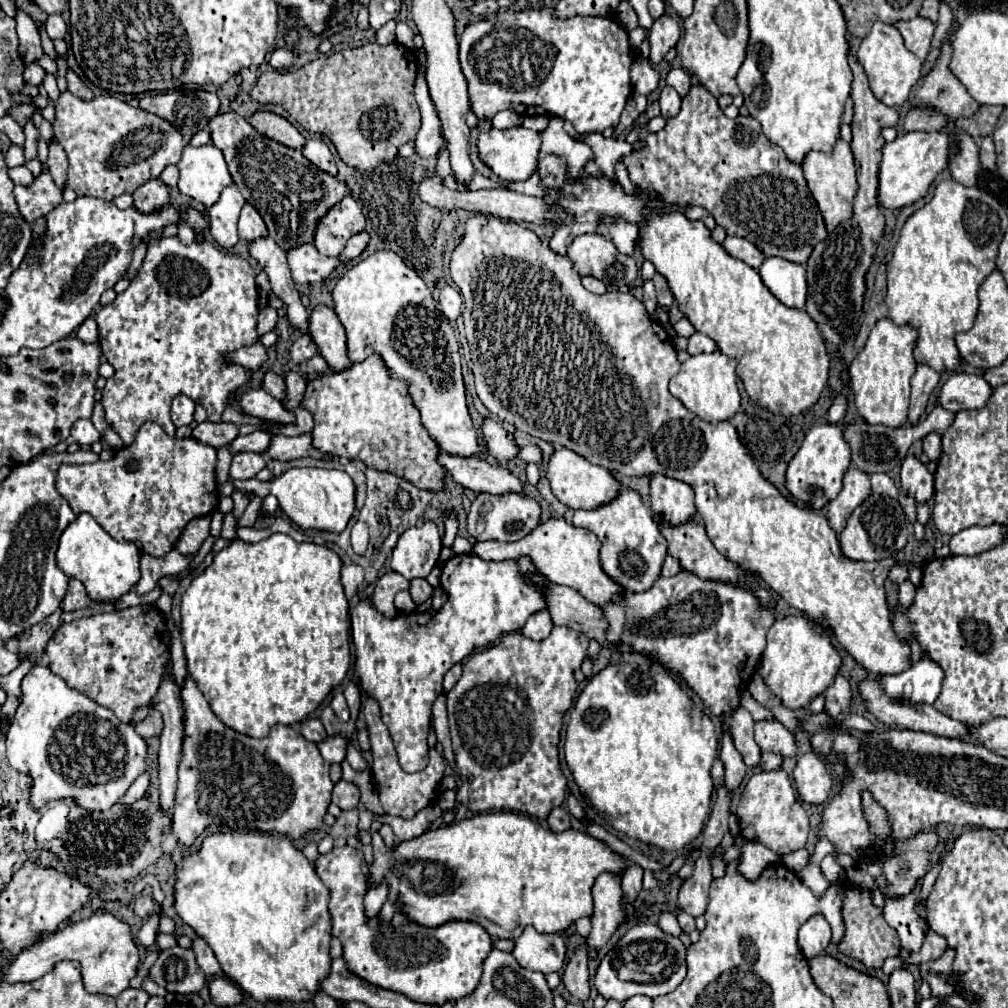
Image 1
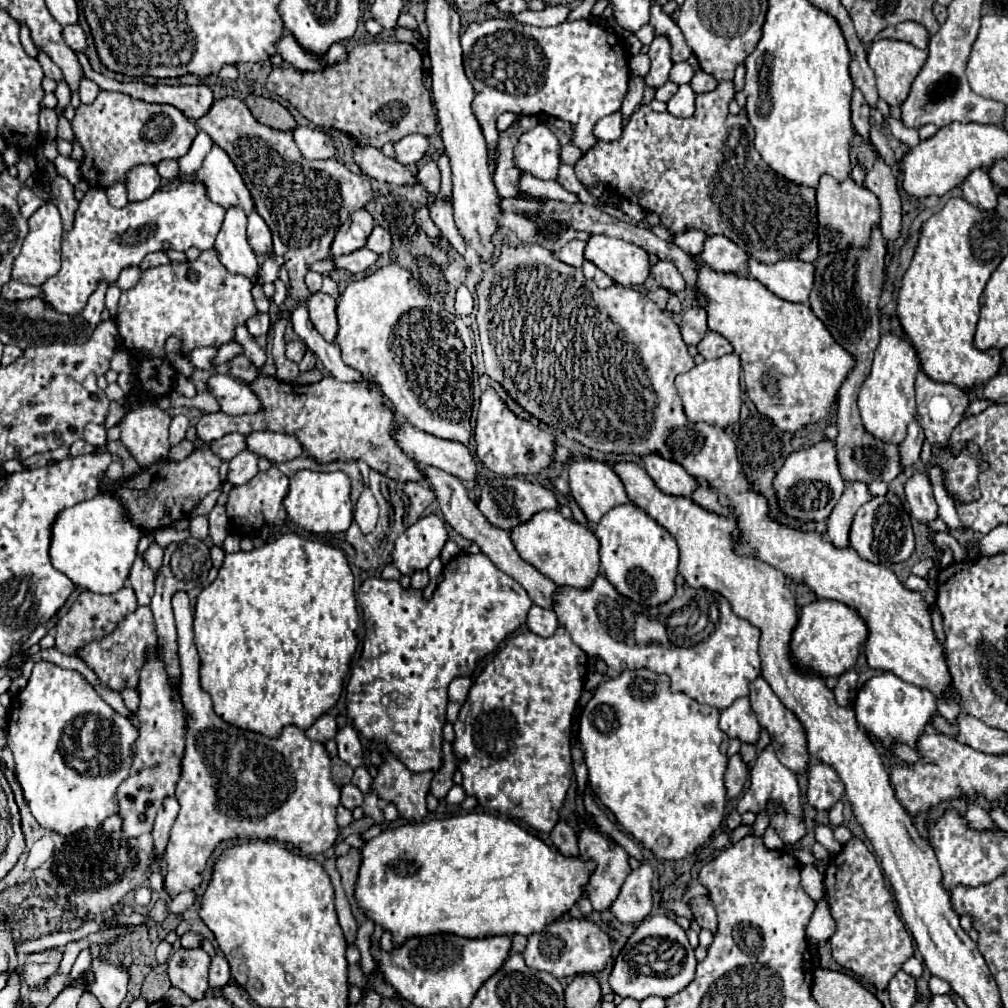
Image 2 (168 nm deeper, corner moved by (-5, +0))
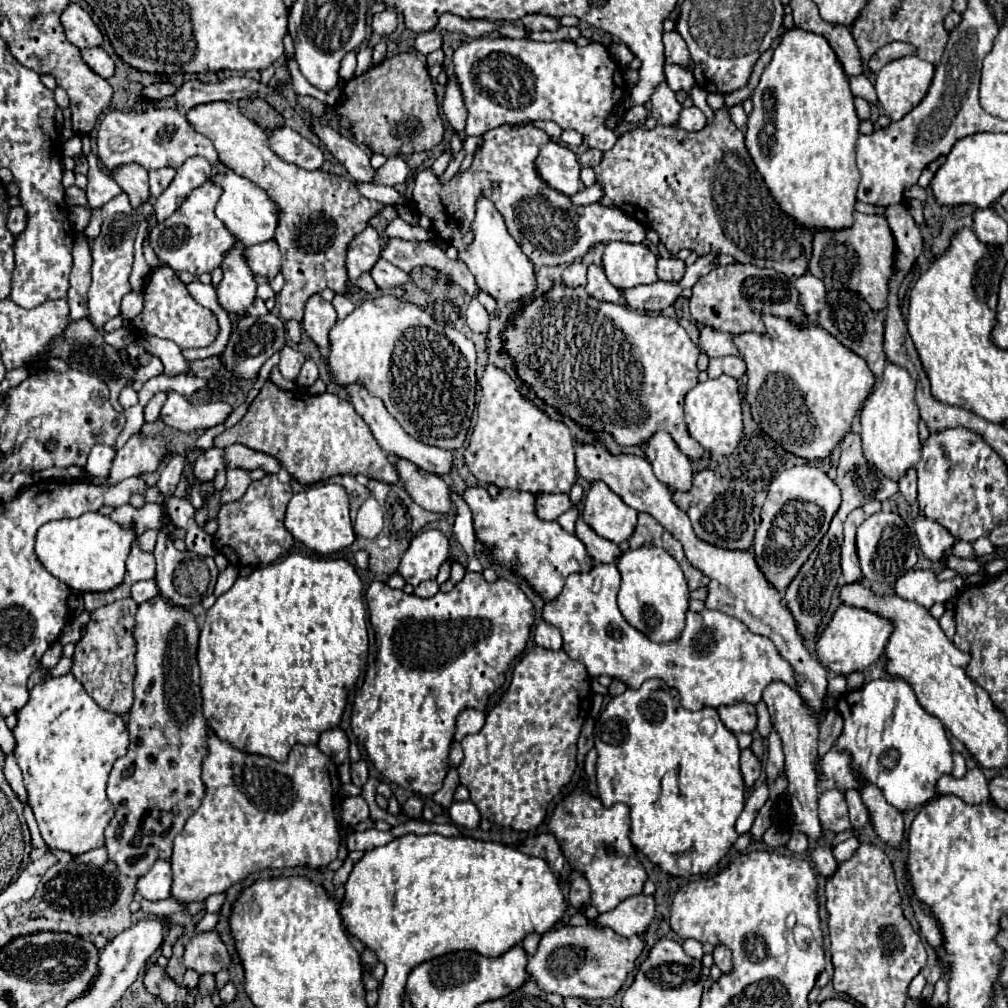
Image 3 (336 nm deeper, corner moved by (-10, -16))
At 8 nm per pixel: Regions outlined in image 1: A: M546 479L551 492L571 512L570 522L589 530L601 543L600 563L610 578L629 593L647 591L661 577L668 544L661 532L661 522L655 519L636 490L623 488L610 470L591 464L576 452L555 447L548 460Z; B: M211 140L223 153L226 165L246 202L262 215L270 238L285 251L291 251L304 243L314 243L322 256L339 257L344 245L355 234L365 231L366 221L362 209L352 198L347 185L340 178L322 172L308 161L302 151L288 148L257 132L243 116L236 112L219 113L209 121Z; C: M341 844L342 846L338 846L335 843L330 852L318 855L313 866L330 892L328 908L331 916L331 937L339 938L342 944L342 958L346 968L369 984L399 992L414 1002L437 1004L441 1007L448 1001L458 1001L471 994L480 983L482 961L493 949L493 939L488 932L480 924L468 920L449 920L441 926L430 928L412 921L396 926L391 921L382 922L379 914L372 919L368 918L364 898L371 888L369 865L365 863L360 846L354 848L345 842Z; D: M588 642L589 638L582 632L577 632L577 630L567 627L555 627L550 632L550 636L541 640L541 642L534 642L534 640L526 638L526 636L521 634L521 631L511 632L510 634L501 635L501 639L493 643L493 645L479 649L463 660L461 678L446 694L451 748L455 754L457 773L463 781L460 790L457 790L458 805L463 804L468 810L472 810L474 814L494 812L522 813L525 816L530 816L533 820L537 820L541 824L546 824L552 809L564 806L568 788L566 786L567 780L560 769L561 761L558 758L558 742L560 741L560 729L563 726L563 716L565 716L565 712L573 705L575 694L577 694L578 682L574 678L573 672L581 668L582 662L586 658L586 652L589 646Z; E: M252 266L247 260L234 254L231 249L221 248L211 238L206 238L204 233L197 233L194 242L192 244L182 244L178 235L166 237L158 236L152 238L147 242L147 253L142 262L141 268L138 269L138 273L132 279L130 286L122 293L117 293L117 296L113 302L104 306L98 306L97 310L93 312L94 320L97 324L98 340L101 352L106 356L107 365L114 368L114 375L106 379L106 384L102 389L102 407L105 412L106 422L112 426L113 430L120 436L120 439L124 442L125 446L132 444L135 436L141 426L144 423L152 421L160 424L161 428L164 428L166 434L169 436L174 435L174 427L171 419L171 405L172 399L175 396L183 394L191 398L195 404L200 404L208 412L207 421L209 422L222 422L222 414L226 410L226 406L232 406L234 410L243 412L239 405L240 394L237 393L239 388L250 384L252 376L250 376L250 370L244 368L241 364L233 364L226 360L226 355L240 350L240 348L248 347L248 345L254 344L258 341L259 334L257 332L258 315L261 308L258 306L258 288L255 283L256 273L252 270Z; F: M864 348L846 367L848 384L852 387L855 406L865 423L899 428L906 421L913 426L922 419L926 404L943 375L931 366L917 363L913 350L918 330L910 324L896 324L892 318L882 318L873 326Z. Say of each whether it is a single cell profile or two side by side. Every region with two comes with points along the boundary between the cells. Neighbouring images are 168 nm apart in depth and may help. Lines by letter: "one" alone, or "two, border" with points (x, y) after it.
A: two, border (621, 487), (609, 501), (591, 509), (578, 508), (571, 512)
B: two, border (350, 195), (348, 194), (336, 202), (315, 224), (312, 236), (313, 242)
C: one
D: one
E: one
F: two, border (917, 363), (910, 379), (908, 420)

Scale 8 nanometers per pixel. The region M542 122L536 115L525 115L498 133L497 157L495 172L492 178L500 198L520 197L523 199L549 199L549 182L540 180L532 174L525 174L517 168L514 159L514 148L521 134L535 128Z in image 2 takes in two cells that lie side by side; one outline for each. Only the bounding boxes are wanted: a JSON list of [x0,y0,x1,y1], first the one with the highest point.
[[492,115,542,199],[519,174,551,199]]

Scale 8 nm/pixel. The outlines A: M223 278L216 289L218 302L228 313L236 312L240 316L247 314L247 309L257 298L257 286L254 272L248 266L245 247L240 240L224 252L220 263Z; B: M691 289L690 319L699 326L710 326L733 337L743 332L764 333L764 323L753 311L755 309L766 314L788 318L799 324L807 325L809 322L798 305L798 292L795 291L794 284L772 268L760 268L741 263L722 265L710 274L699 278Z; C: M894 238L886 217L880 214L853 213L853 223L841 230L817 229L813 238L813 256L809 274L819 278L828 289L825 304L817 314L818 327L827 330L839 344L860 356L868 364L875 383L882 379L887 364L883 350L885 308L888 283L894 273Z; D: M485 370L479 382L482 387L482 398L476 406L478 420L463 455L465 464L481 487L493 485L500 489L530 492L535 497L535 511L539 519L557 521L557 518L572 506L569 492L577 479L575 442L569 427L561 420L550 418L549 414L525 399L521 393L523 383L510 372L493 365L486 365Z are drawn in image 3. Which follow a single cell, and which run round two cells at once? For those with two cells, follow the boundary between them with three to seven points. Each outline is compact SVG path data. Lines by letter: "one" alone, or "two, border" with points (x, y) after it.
A: one
B: one
C: two, border (828, 290), (830, 288), (848, 287), (853, 289), (873, 308), (884, 311)
D: two, border (568, 493), (540, 493), (535, 497)

